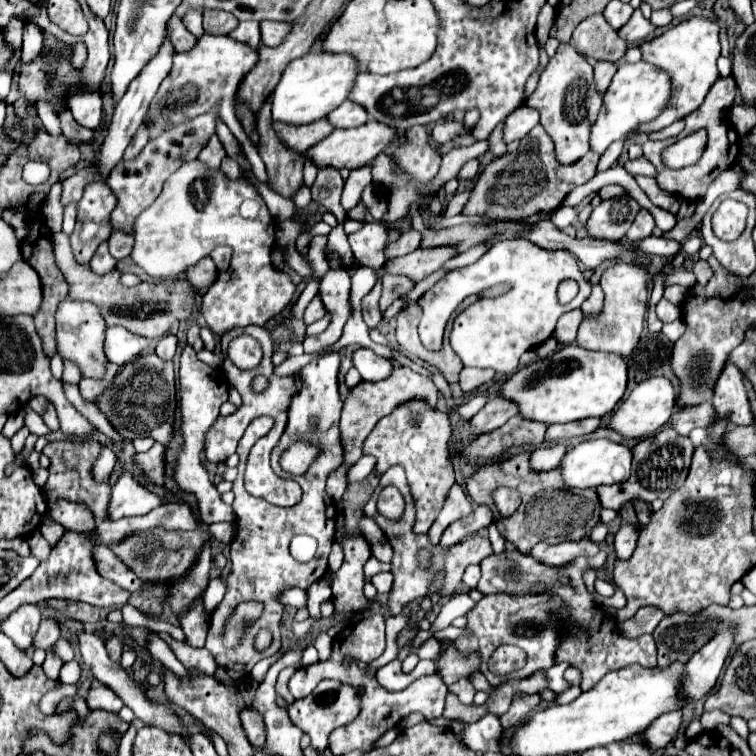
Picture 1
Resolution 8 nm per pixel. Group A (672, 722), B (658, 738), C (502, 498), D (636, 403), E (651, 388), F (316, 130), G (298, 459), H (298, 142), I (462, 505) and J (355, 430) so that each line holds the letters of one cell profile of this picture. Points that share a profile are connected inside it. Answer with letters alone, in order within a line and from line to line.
A B
C
D E
F H
G
I
J

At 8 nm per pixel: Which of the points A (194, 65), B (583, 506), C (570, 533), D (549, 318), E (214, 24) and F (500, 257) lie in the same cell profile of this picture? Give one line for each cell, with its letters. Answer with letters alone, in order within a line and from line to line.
A
B C
D F
E

